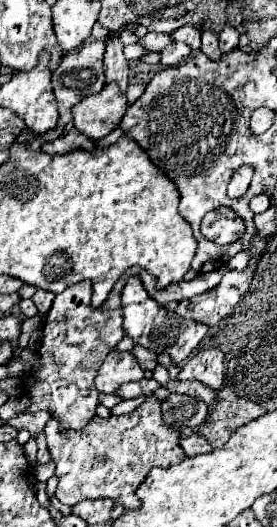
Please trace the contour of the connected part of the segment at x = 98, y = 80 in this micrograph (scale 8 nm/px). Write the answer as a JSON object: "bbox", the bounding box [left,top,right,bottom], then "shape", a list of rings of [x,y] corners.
{"bbox":[27,39,104,150],"shape":[[[88,39],[86,45],[76,51],[76,53],[66,53],[58,65],[58,69],[52,71],[52,89],[54,89],[54,97],[56,97],[56,103],[58,103],[58,111],[60,111],[60,121],[58,121],[58,127],[50,130],[44,134],[34,134],[32,142],[27,146],[30,150],[40,150],[42,145],[46,142],[53,141],[59,138],[64,131],[64,127],[70,123],[70,109],[74,105],[78,105],[78,101],[82,101],[82,97],[88,97],[92,93],[98,93],[102,87],[104,87],[104,63],[102,63],[102,57],[104,57],[104,41],[96,41],[96,39]]]}

